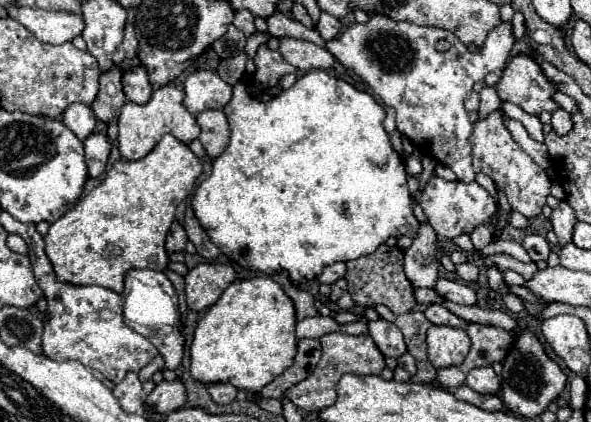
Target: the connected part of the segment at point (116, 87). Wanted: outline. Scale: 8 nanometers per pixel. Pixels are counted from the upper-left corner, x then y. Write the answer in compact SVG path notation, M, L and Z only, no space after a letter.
M134 57L132 61L122 61L120 65L112 65L110 71L102 73L100 93L98 93L96 101L92 103L92 111L98 119L108 123L120 115L120 109L126 103L126 95L122 91L122 73L136 65L142 65L142 61L138 57Z

